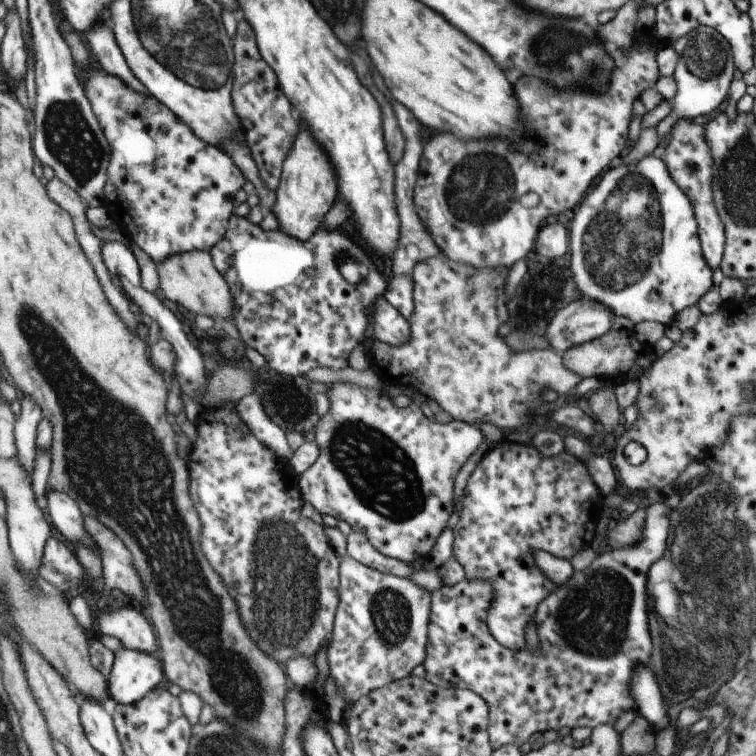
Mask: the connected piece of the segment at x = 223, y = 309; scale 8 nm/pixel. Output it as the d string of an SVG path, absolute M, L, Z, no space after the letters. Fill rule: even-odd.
M189 250L181 254L171 254L156 265L158 287L169 302L183 306L187 312L203 314L214 322L231 319L234 298L226 279L218 273L207 250Z

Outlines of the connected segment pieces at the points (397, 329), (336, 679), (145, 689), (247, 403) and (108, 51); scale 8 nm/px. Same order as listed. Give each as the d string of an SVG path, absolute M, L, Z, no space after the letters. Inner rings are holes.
M379 296L373 304L371 314L371 330L373 336L389 346L401 346L409 340L409 324L395 308L393 308L382 296Z
M344 555L338 561L338 609L335 610L331 642L327 646L326 659L329 676L342 692L348 704L362 696L407 676L423 658L427 646L427 622L429 622L430 593L415 586L408 577L383 574Z
M123 646L116 652L108 678L112 705L139 702L159 684L162 677L162 666L155 654Z
M257 392L246 394L235 403L233 408L243 420L243 424L251 430L251 434L259 442L263 442L263 446L267 446L275 456L287 460L293 456L293 451L286 442L286 434L265 416Z
M99 20L84 36L98 67L106 70L107 74L111 74L111 76L121 78L135 92L151 96L151 92L147 88L143 88L143 82L133 74L131 66L127 64L127 58L119 50L113 28L107 24L107 20Z

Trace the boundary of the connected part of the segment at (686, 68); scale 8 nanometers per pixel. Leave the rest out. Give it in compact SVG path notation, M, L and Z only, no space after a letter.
M698 24L685 36L677 38L672 48L677 54L677 66L672 74L676 92L673 97L673 108L670 108L668 115L657 123L656 133L659 142L665 139L670 127L679 118L693 119L722 109L727 100L729 82L733 80L732 50L721 34L711 27Z

